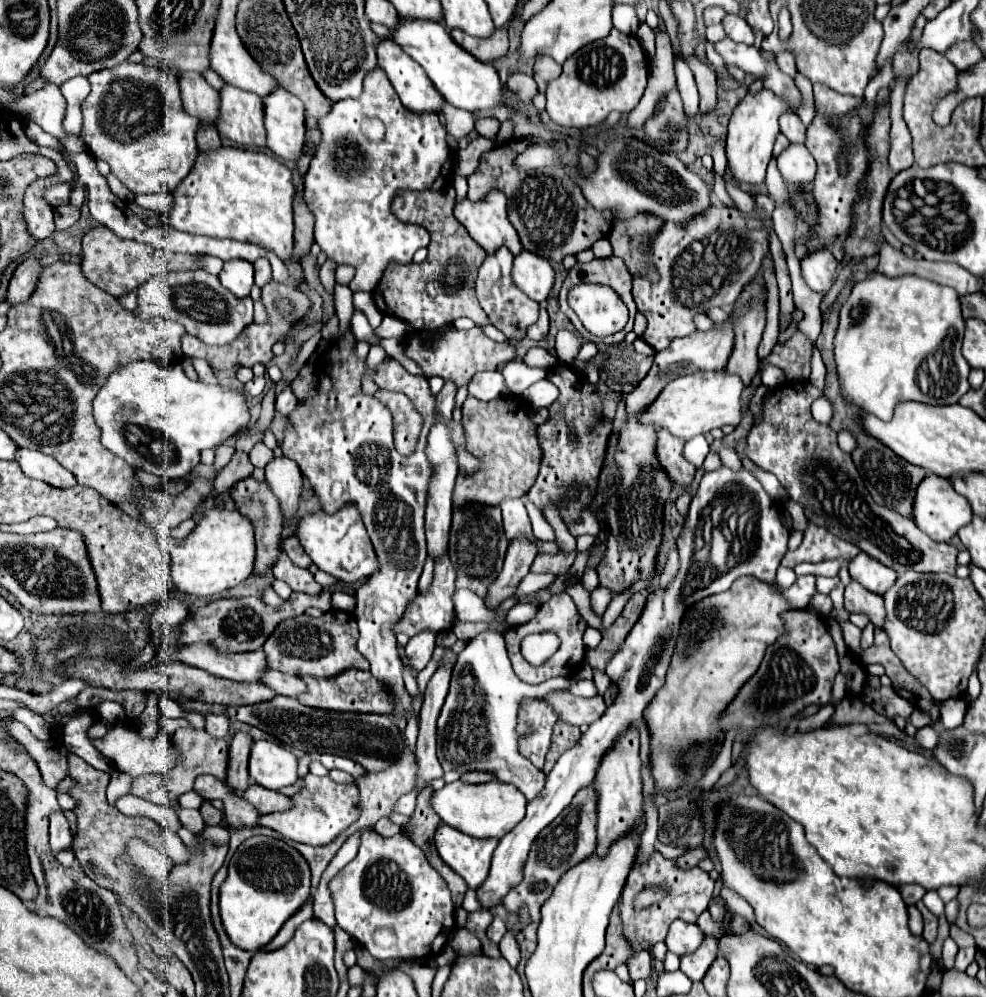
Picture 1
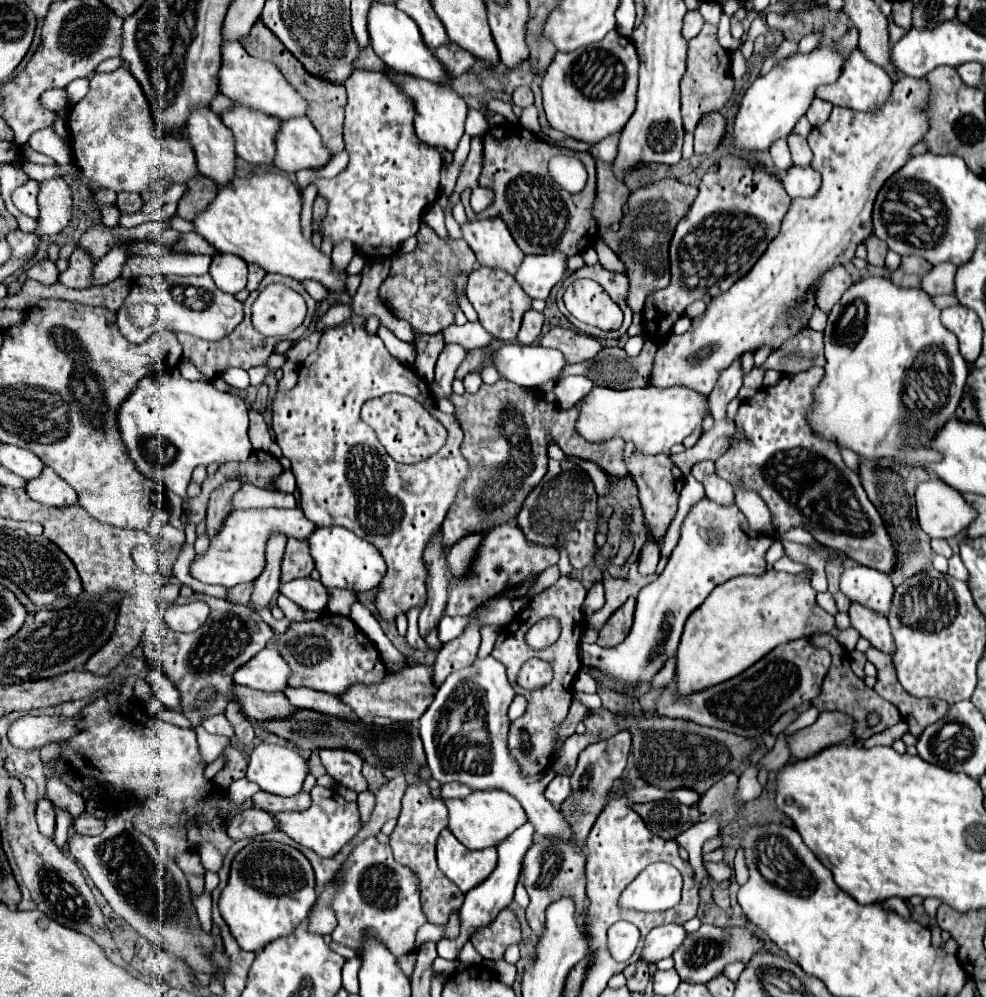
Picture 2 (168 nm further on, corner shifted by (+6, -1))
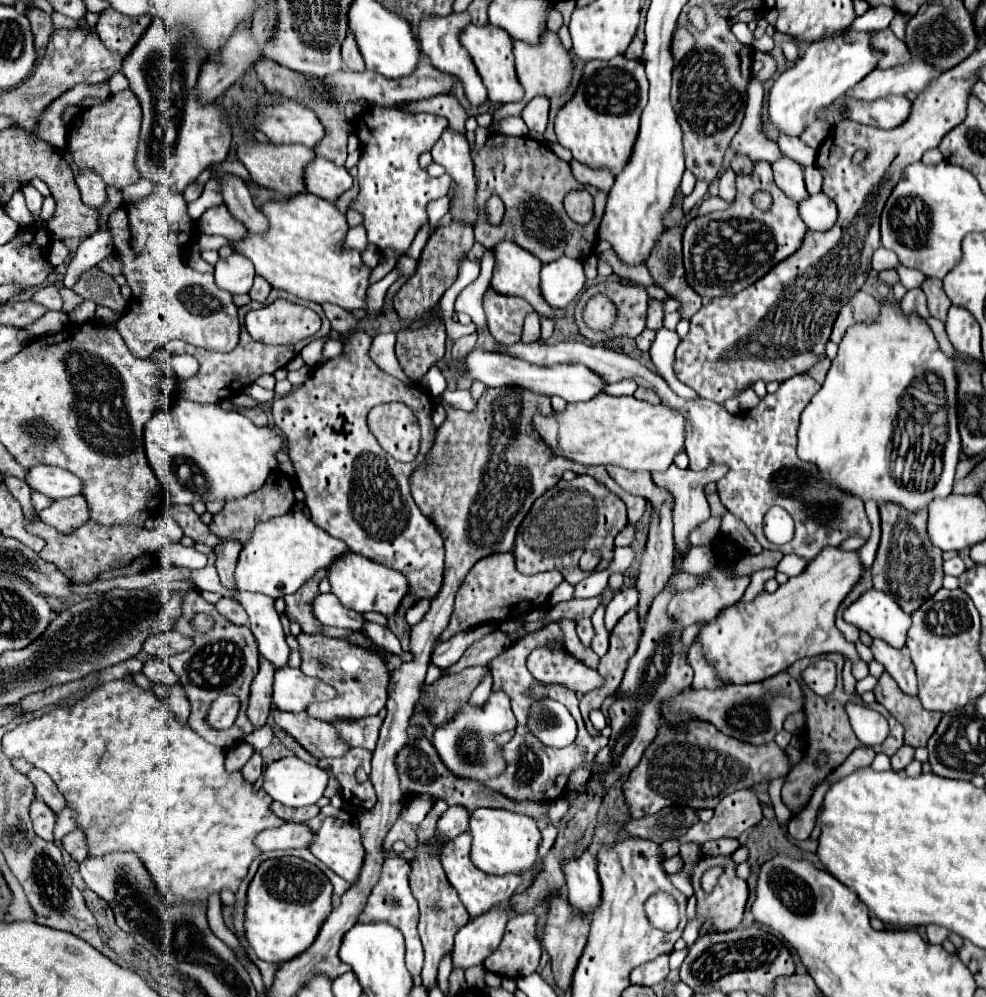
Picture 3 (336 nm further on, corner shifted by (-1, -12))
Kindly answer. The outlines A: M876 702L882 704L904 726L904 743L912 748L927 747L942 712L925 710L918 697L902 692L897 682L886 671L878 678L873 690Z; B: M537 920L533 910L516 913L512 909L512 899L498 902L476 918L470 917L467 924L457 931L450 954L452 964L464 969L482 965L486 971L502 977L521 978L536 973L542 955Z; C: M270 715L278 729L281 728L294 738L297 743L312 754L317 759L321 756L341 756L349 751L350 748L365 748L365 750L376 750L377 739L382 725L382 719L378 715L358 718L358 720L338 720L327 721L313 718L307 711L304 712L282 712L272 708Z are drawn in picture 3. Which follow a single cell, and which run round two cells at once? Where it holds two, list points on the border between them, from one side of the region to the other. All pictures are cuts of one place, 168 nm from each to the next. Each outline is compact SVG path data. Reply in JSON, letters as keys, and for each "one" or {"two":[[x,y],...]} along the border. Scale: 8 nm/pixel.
{"A":"one","B":{"two":[[516,913],[508,920],[504,927],[504,933],[498,946],[482,964]]},"C":{"two":[[329,723],[334,727],[337,735],[350,747]]}}

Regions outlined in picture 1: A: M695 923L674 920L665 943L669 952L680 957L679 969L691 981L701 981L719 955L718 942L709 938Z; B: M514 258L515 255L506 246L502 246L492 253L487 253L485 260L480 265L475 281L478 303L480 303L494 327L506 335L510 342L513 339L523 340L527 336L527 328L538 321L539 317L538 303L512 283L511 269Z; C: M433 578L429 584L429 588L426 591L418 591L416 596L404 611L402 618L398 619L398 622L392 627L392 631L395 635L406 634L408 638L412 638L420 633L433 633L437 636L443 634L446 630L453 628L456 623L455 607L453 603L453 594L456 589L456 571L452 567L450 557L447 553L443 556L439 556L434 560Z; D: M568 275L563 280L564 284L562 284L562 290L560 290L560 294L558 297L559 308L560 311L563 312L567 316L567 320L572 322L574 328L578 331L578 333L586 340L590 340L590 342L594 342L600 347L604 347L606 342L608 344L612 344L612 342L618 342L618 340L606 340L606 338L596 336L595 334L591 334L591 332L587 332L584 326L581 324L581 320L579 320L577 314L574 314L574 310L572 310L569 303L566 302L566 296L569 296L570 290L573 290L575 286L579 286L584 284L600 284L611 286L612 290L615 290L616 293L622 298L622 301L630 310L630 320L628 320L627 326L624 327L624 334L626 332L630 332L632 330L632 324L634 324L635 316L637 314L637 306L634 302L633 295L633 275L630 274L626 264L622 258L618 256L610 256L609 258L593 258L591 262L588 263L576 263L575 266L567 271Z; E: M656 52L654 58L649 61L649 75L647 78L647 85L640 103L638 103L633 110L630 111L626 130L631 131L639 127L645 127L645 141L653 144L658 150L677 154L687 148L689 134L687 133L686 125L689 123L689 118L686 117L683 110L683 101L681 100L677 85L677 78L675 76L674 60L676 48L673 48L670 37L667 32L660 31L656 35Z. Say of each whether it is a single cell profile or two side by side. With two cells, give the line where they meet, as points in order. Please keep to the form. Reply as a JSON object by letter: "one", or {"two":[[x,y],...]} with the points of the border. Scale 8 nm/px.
{"A":{"two":[[708,938],[694,951],[685,953],[680,957]]},"B":"one","C":"one","D":"one","E":{"two":[[674,87],[656,105],[656,109],[645,120],[644,125]]}}

